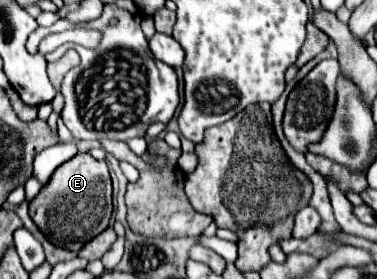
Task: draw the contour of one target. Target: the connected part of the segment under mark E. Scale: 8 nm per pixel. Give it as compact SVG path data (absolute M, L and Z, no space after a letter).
M77 153L69 163L61 165L47 187L29 203L29 215L41 233L55 245L67 251L79 251L89 239L99 235L111 219L111 177L105 161L93 159L89 153Z

